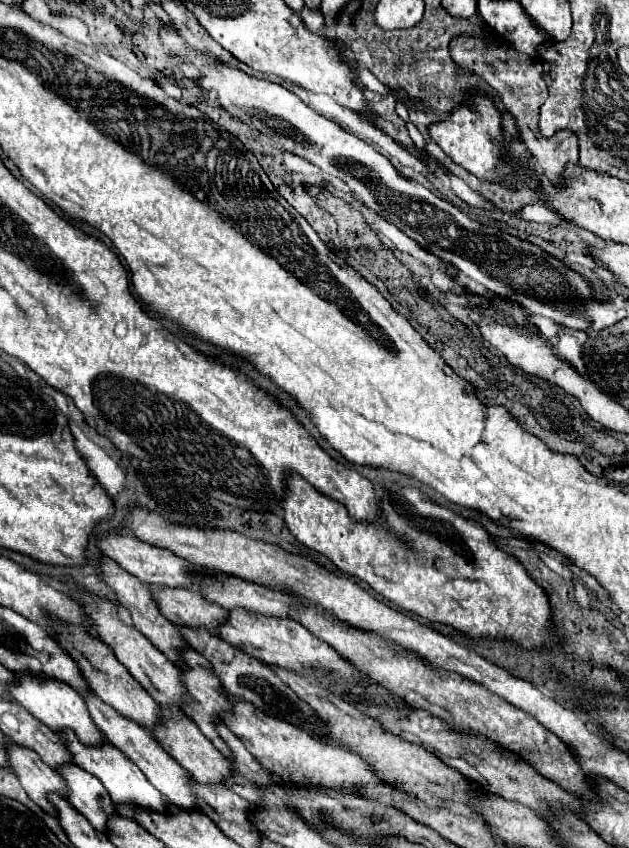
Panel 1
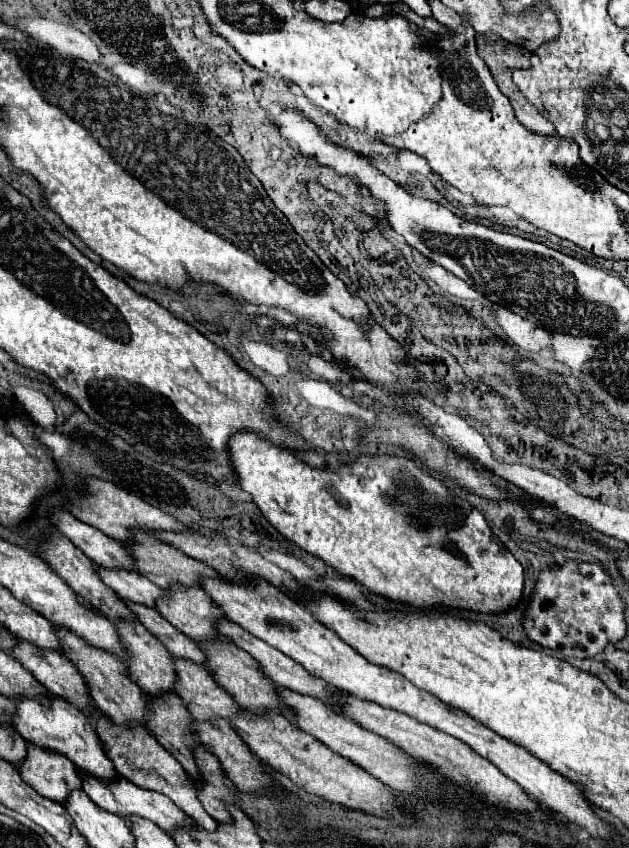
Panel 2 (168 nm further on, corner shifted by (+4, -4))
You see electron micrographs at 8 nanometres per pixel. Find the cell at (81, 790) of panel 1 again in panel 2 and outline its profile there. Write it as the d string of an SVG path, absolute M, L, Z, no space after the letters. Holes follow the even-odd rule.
M27 746L27 758L17 768L21 778L33 786L41 796L51 798L59 804L65 804L65 798L73 790L81 790L81 774L69 758L61 758L49 750L41 750L39 746Z

